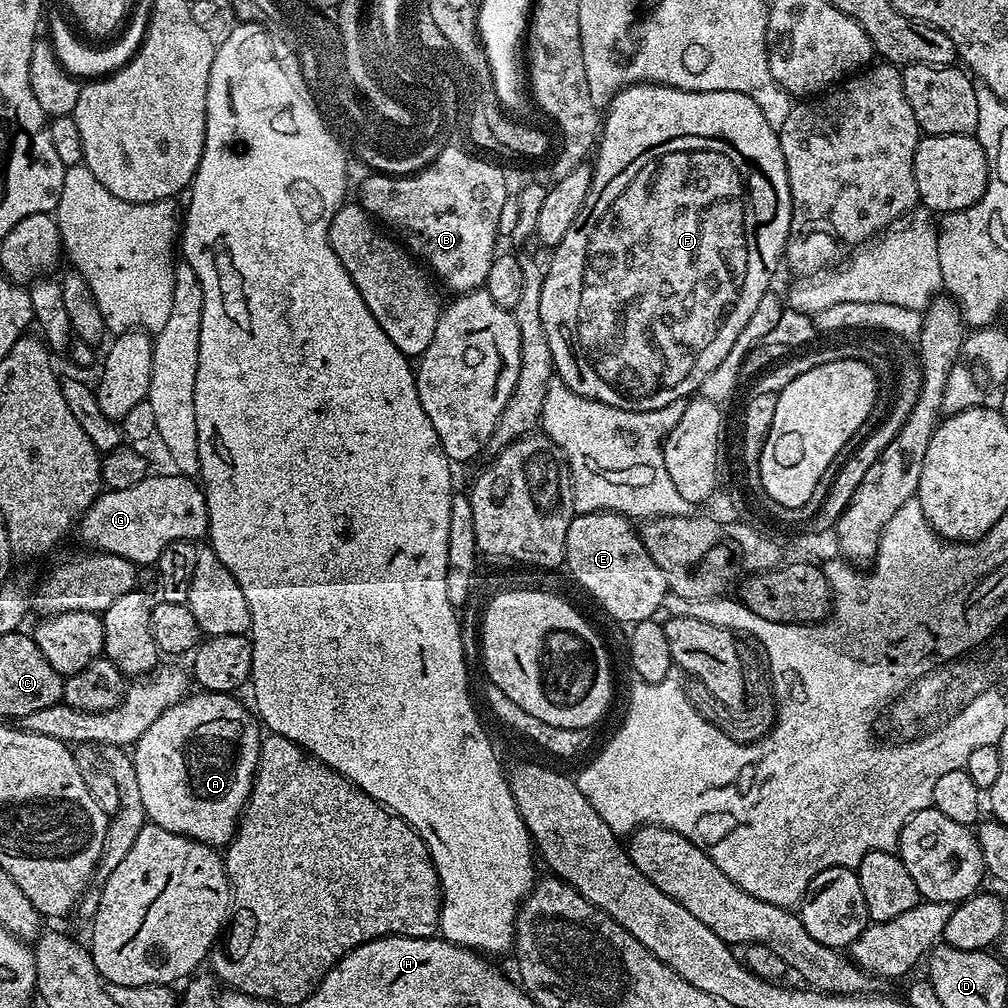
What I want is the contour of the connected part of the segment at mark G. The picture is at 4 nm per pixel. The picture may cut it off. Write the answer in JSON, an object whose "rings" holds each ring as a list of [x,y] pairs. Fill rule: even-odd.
{"rings":[[[150,474],[145,480],[138,482],[138,486],[130,486],[130,490],[114,490],[113,488],[109,488],[101,491],[100,495],[96,497],[95,502],[85,510],[83,516],[81,516],[78,521],[81,542],[84,544],[92,544],[88,546],[101,552],[109,552],[118,558],[126,558],[134,565],[152,566],[155,565],[157,558],[162,554],[162,550],[166,550],[166,546],[170,546],[174,542],[178,542],[179,540],[186,540],[189,542],[203,541],[208,534],[208,507],[206,506],[204,489],[195,479],[179,474],[171,475],[172,476],[156,476],[156,474]]]}

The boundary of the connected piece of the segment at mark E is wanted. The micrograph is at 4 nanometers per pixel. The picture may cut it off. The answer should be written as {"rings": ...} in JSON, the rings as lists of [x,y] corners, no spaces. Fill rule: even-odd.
{"rings":[[[581,512],[572,517],[570,530],[566,530],[566,554],[564,564],[572,571],[572,576],[617,620],[631,626],[643,620],[653,619],[663,606],[663,598],[669,593],[668,576],[650,558],[642,542],[639,531],[629,517],[619,512]]]}

